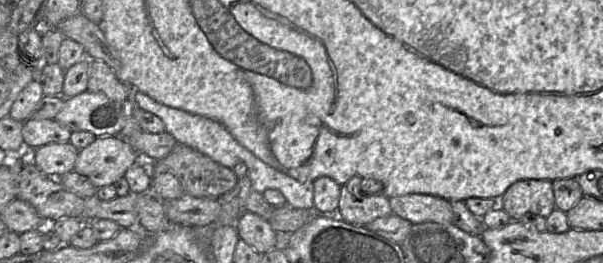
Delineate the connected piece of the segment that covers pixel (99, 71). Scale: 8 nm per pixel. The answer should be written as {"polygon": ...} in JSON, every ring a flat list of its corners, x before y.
{"polygon":[[90,60,87,90,103,93,113,101,125,103,127,85,122,83,115,72,103,61]]}

